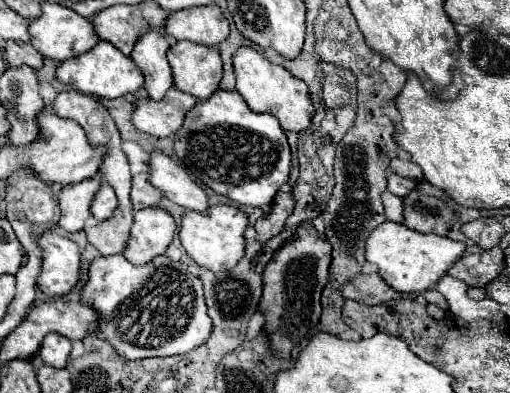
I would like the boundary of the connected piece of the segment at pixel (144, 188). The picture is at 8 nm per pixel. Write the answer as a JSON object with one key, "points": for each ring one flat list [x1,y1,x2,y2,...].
{"points":[[136,173,132,179,132,205,136,211,160,205,160,199,164,197,162,191,156,189,148,179,148,173]]}

